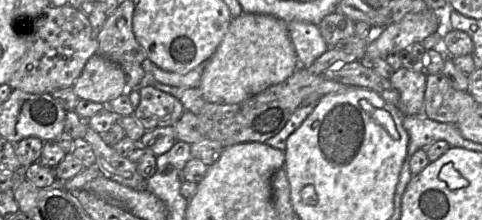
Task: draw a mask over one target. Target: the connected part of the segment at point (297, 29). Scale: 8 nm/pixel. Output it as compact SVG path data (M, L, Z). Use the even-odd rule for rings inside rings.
M295 20L287 23L287 28L295 49L298 67L308 68L329 49L321 35L319 25Z

